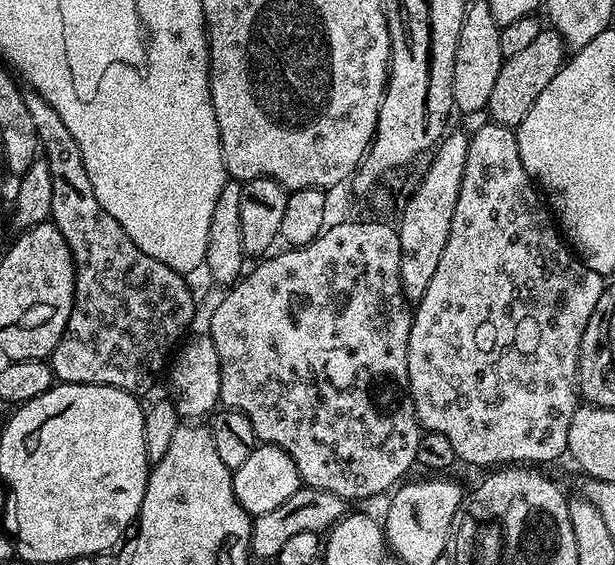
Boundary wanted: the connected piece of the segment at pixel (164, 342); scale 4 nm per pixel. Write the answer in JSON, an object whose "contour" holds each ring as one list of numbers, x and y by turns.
{"contour":[[26,87,22,91,21,97,27,106,27,111,31,114,33,125,35,125,37,143,43,153,43,158,47,162,47,166,51,166,51,210,49,211,51,223,59,230,59,234,63,234,63,238,67,238,67,246,71,246,73,265,77,271,71,318,67,318,67,326,49,360,53,368,53,375,60,383,111,385,133,395,143,396,143,393,152,388,163,366,165,365,165,368,168,365,171,353,182,343,181,335,188,330,189,323,193,320,193,292,189,289,188,282,185,281,188,279,182,273,171,270,171,266,163,266,163,262,159,262,159,258,151,258,151,254,143,254,143,250,139,250,139,246,135,246,135,242,131,242,127,230,123,230,123,226,119,226,119,222,115,222,115,218,111,218,111,214,107,214,107,210,103,210,103,206,99,206,99,198,95,198,95,190,91,190,91,178,87,178,87,166,83,166,83,154,79,150,79,142,75,142,71,130,67,130,67,125,63,123,63,118,59,118,56,110,44,101,34,88]]}

